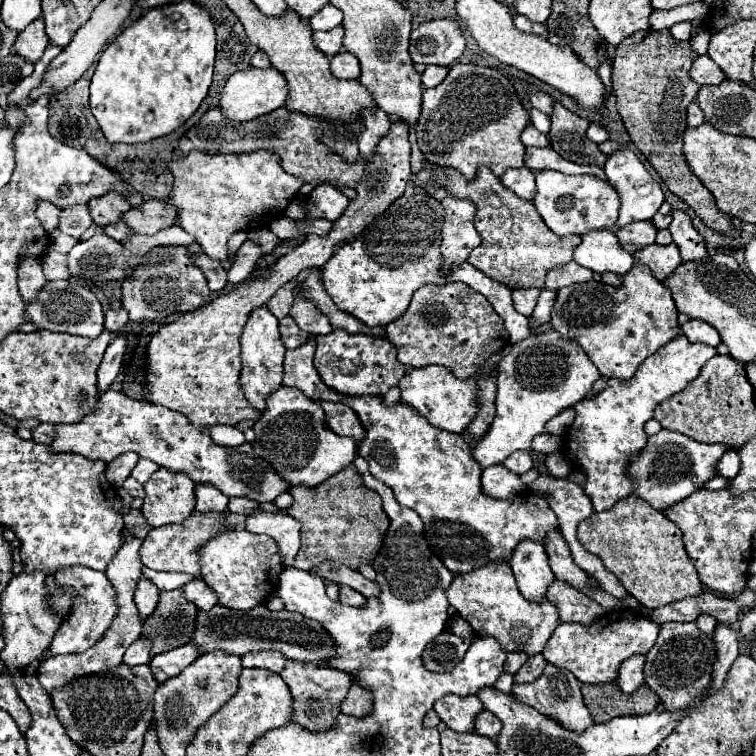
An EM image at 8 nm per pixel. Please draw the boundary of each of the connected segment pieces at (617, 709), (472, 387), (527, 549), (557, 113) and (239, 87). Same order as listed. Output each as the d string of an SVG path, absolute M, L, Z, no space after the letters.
M594 683L582 685L584 703L590 709L594 723L606 723L620 715L642 715L652 713L658 707L658 695L646 685L640 685L634 693L622 693L618 683Z
M428 365L420 369L410 369L402 381L398 383L402 391L402 401L412 405L422 417L428 419L430 425L452 431L452 433L462 433L472 417L476 415L476 381L474 379L454 379L454 375L440 365Z
M522 539L522 543L514 549L510 567L514 571L518 589L526 599L540 601L546 595L546 589L552 583L554 573L548 567L548 557L544 553L542 543Z
M556 103L550 121L552 121L552 127L548 137L550 137L552 149L558 155L580 165L584 163L584 165L604 167L608 157L598 149L596 143L592 143L586 137L586 129L590 125L586 119L570 113L560 103Z
M248 67L246 71L234 73L226 81L222 95L220 95L220 109L234 123L246 123L246 121L252 121L260 115L266 115L266 113L282 107L286 103L286 97L288 97L288 83L286 83L286 77L278 69L274 69L274 67L270 67L270 69Z

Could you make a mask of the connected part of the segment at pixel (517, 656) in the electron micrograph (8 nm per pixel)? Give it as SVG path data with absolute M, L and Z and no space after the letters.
M518 651L518 653L508 653L508 657L506 657L506 665L504 665L504 671L508 671L508 673L516 673L520 667L522 667L522 663L528 659L528 655L526 653L522 653L522 651Z

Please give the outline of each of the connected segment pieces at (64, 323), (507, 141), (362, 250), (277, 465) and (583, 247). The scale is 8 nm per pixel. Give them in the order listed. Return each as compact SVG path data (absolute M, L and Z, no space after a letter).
M58 279L58 281L46 283L38 295L38 301L26 307L26 321L36 323L38 329L48 329L56 333L62 331L70 335L96 339L104 329L104 311L100 301L88 287L72 279Z
M456 63L454 67L450 67L450 73L438 87L424 89L422 113L420 113L418 127L416 127L416 143L422 151L422 155L430 163L440 163L444 167L452 167L452 169L460 171L466 179L472 179L480 165L486 165L494 175L502 177L512 167L524 167L524 149L526 147L520 141L520 133L526 125L528 125L528 109L522 105L516 89L508 77L504 77L492 69Z
M416 191L412 195L402 195L378 219L374 219L366 227L366 231L362 231L362 235L356 235L356 239L344 243L330 257L330 261L320 269L320 275L324 275L324 289L328 291L328 295L332 297L332 301L340 311L354 315L368 327L374 327L374 325L384 327L384 325L392 323L394 319L398 319L406 311L406 307L412 299L412 293L418 287L422 287L426 283L442 285L442 283L462 281L462 283L470 285L474 291L482 293L492 303L494 311L504 319L506 331L510 335L510 343L518 343L518 341L526 339L526 335L530 335L530 327L528 327L526 317L520 315L512 305L512 289L486 277L482 271L474 269L470 263L462 263L462 265L454 267L454 271L450 271L450 275L442 275L442 253L440 253L442 241L440 239L442 239L442 203L424 191Z
M284 385L266 397L266 409L252 429L256 433L256 455L268 461L290 487L318 487L324 479L348 467L356 457L356 441L334 435L334 431L326 427L320 403L306 399L298 389Z
M588 231L582 235L582 243L574 249L574 261L594 273L612 271L624 275L630 271L634 257L622 249L612 231Z

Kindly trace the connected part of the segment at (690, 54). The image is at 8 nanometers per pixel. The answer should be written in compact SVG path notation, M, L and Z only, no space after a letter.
M668 29L636 31L616 47L612 59L612 91L632 143L646 155L650 165L662 177L664 185L682 201L686 201L708 227L720 233L730 233L734 229L730 217L716 207L712 193L688 169L688 163L682 155L686 107L694 101L700 89L698 83L690 79L690 67L696 57L698 53L692 49L690 41L674 43Z

